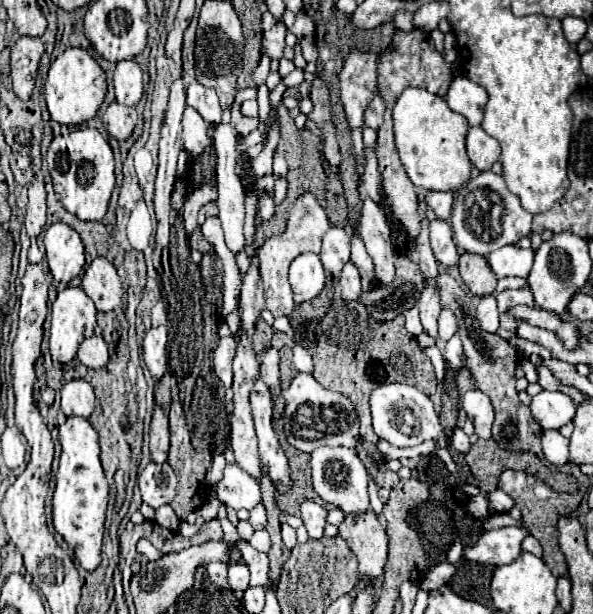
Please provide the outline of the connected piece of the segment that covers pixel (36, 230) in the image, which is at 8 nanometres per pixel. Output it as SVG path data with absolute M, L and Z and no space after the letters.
M33 180L29 186L29 204L25 214L25 230L29 238L37 238L43 230L47 219L47 193L43 182Z

